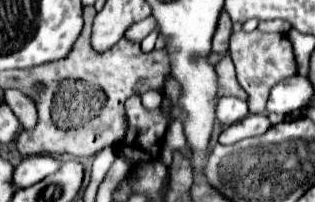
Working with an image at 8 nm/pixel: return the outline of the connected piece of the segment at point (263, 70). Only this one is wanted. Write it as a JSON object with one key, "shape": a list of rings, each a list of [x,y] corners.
{"shape":[[[261,30],[253,32],[237,32],[229,38],[229,56],[237,70],[237,80],[243,86],[243,90],[249,94],[249,110],[251,112],[265,112],[265,104],[269,98],[269,90],[273,84],[295,76],[297,74],[297,62],[293,56],[291,42],[287,34],[269,34]]]}

